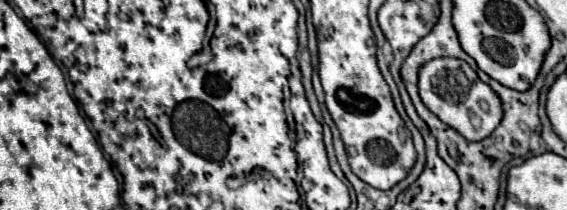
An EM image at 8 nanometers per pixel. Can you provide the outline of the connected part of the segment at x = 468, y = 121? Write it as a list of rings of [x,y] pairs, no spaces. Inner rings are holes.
[[[442,57],[425,63],[420,69],[420,81],[418,81],[419,95],[423,103],[446,125],[454,127],[460,135],[464,135],[470,141],[480,141],[488,137],[498,123],[502,121],[502,105],[496,93],[482,81],[478,81],[476,71],[470,69],[470,65],[461,59],[454,57]],[[440,70],[440,81],[431,81]],[[433,85],[440,85],[440,95]]]

